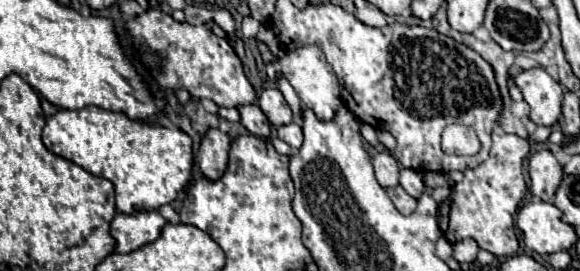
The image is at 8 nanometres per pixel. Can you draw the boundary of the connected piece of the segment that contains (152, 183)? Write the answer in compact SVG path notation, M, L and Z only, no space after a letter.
M84 107L78 111L60 109L46 121L42 141L52 153L80 165L92 175L112 181L116 210L120 213L156 211L172 203L190 181L194 163L192 139L182 129L134 121L126 113L100 107Z

